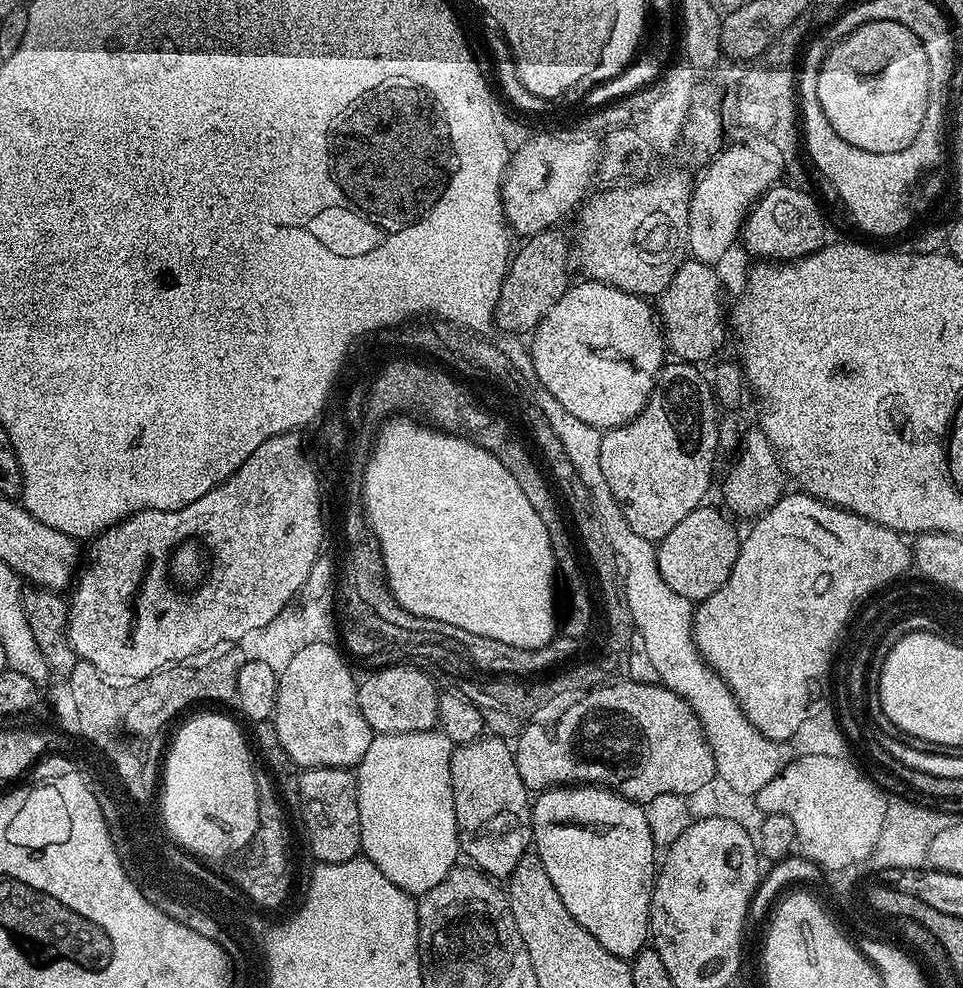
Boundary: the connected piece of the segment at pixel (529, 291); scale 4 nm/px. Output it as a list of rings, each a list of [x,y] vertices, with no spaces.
[[[548,229],[539,232],[538,235],[527,237],[520,247],[513,253],[512,259],[509,261],[508,272],[504,276],[500,298],[498,300],[498,320],[503,325],[511,329],[525,329],[531,325],[538,325],[542,322],[542,318],[550,310],[550,306],[554,306],[554,302],[558,302],[558,298],[562,298],[565,290],[570,286],[568,280],[568,262],[572,259],[570,246],[568,250],[567,237],[565,238],[557,229]]]

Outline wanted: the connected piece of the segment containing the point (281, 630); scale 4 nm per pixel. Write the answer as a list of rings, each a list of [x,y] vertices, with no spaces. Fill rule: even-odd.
[[[321,552],[318,558],[314,560],[306,582],[297,592],[296,604],[288,605],[278,620],[268,624],[267,627],[250,630],[236,642],[236,646],[242,650],[244,659],[254,660],[259,654],[266,666],[270,666],[279,674],[280,671],[289,666],[290,658],[303,647],[319,642],[323,644],[333,643],[338,636],[338,625],[335,621],[335,593],[335,559],[333,562],[328,552]]]

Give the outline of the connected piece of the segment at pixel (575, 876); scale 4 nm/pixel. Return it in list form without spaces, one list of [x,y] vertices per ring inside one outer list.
[[[557,786],[539,793],[532,800],[532,838],[534,854],[546,866],[558,898],[566,910],[610,954],[631,961],[650,940],[652,891],[658,871],[658,849],[646,823],[643,807],[619,796],[611,788],[599,786]]]

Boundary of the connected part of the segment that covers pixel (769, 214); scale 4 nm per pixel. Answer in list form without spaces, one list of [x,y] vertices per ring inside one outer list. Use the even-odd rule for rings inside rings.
[[[775,184],[755,202],[742,229],[742,244],[749,252],[764,260],[790,262],[812,255],[824,246],[826,220],[815,198],[792,186]]]

